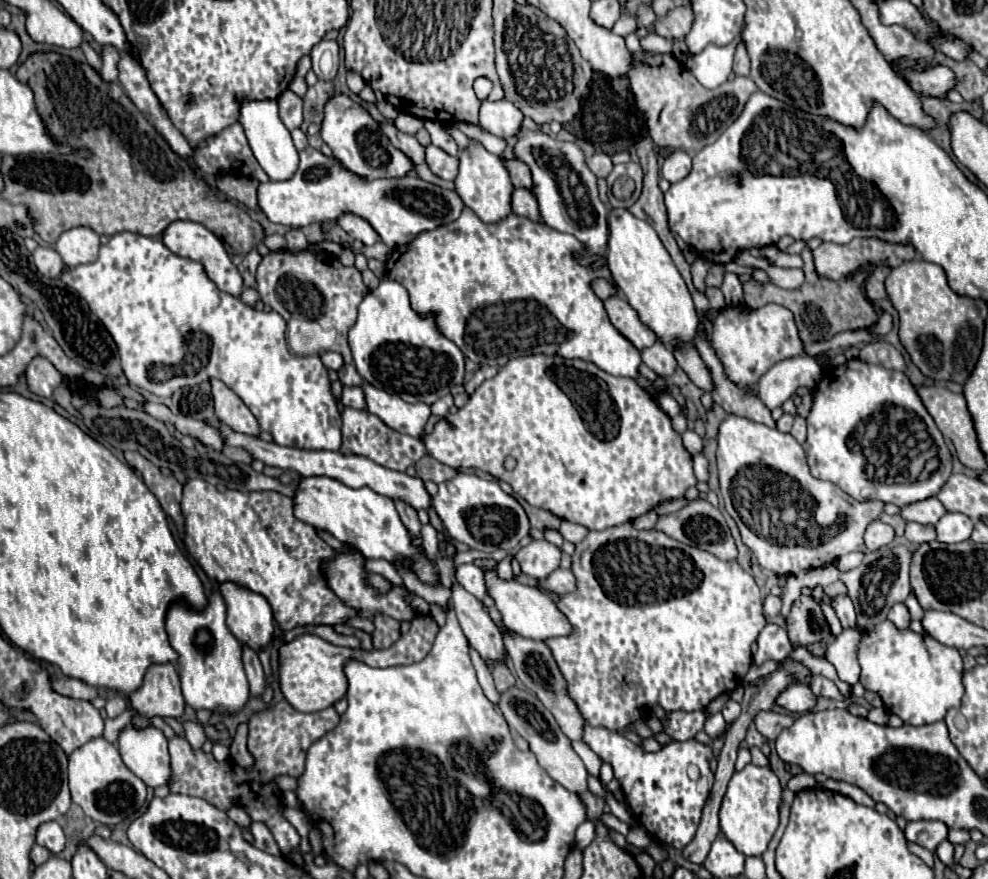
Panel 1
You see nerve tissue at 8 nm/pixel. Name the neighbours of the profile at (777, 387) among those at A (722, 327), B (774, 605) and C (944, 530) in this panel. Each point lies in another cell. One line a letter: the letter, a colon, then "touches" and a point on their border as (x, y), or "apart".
A: touches (776, 363)
B: apart
C: apart

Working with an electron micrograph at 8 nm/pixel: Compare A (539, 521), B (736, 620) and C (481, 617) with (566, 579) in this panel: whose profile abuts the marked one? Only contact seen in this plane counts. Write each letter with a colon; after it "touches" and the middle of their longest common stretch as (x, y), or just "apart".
A: apart
B: touches (575, 581)
C: apart

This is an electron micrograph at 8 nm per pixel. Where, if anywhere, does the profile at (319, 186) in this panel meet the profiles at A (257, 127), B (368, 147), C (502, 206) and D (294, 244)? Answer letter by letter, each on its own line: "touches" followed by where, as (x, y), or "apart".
A: touches (294, 172)
B: touches (361, 175)
C: touches (458, 196)
D: touches (296, 228)

